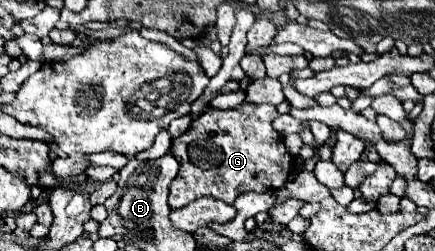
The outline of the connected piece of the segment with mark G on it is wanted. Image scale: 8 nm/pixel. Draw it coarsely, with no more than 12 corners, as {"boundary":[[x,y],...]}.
{"boundary":[[271,104],[209,108],[171,152],[170,208],[279,190]]}

